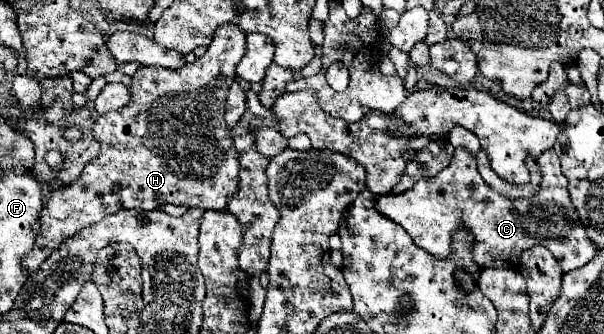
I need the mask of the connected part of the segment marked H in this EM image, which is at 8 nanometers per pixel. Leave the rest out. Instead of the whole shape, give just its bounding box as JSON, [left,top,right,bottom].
[24,25,246,273]

